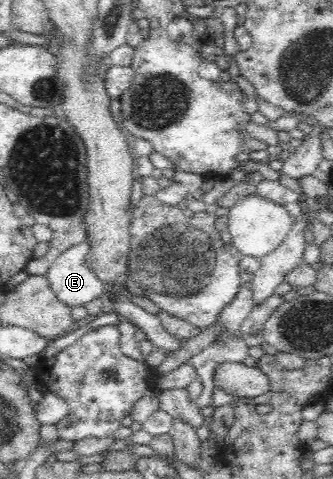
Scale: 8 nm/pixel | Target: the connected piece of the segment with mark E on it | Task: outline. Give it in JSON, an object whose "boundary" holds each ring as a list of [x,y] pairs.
{"boundary":[[[85,240],[67,248],[45,276],[56,297],[71,307],[84,307],[97,297],[105,297],[104,284],[86,263],[89,247]]]}

